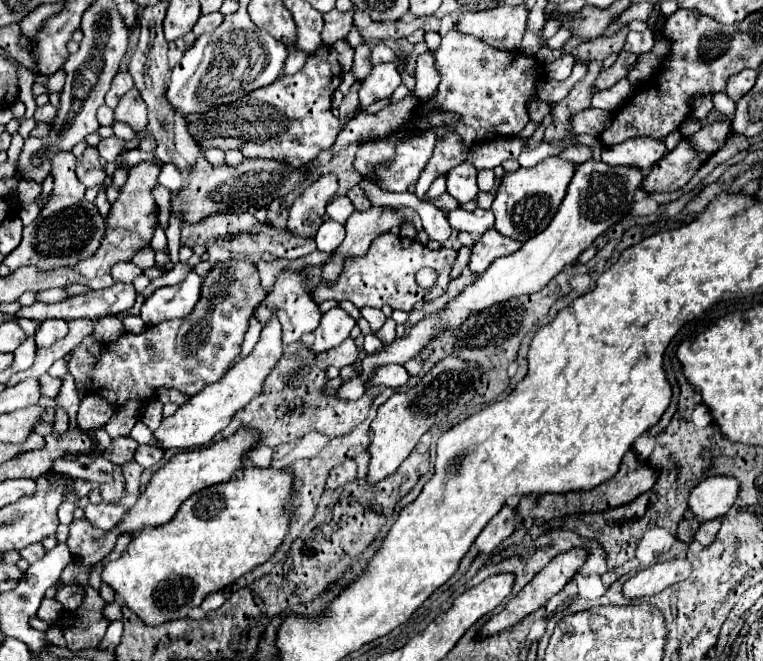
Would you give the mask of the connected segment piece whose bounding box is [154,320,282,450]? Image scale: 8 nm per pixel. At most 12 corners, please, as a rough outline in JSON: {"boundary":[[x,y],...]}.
{"boundary":[[280,322],[154,432],[162,450],[208,444],[260,394],[282,356]]}

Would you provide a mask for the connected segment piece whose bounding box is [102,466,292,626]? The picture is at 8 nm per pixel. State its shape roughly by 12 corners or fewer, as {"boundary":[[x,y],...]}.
{"boundary":[[248,466],[104,566],[148,626],[264,564],[292,478]]}

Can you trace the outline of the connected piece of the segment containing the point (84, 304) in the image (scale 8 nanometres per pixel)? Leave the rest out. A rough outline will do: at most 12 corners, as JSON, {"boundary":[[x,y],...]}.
{"boundary":[[132,284],[72,296],[58,304],[22,306],[18,316],[104,318],[128,312],[136,302]]}

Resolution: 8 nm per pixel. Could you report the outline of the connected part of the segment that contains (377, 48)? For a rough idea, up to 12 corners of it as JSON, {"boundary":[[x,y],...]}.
{"boundary":[[374,44],[372,66],[396,62],[396,54],[386,44]]}

